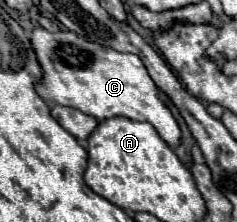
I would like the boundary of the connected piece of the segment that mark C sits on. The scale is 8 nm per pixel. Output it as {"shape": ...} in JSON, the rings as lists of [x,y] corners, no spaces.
{"shape":[[[36,27],[30,33],[30,43],[34,45],[34,53],[42,65],[42,79],[36,83],[36,93],[44,101],[76,107],[98,121],[116,115],[128,117],[132,121],[146,121],[170,147],[178,145],[180,127],[170,109],[160,101],[160,91],[156,89],[138,55],[118,53],[72,31],[50,33],[42,27]]]}

